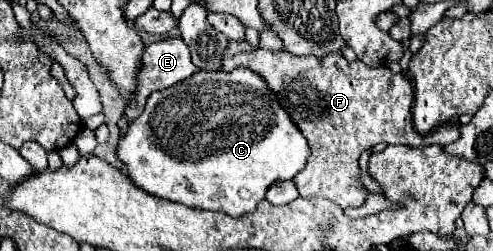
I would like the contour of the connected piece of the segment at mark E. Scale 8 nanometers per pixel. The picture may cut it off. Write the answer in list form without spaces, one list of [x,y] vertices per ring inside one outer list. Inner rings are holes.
[[[181,37],[163,39],[147,45],[143,53],[143,71],[139,75],[139,91],[137,91],[137,107],[145,105],[145,99],[153,91],[167,89],[187,77],[191,77],[197,67],[191,63],[189,47]]]

